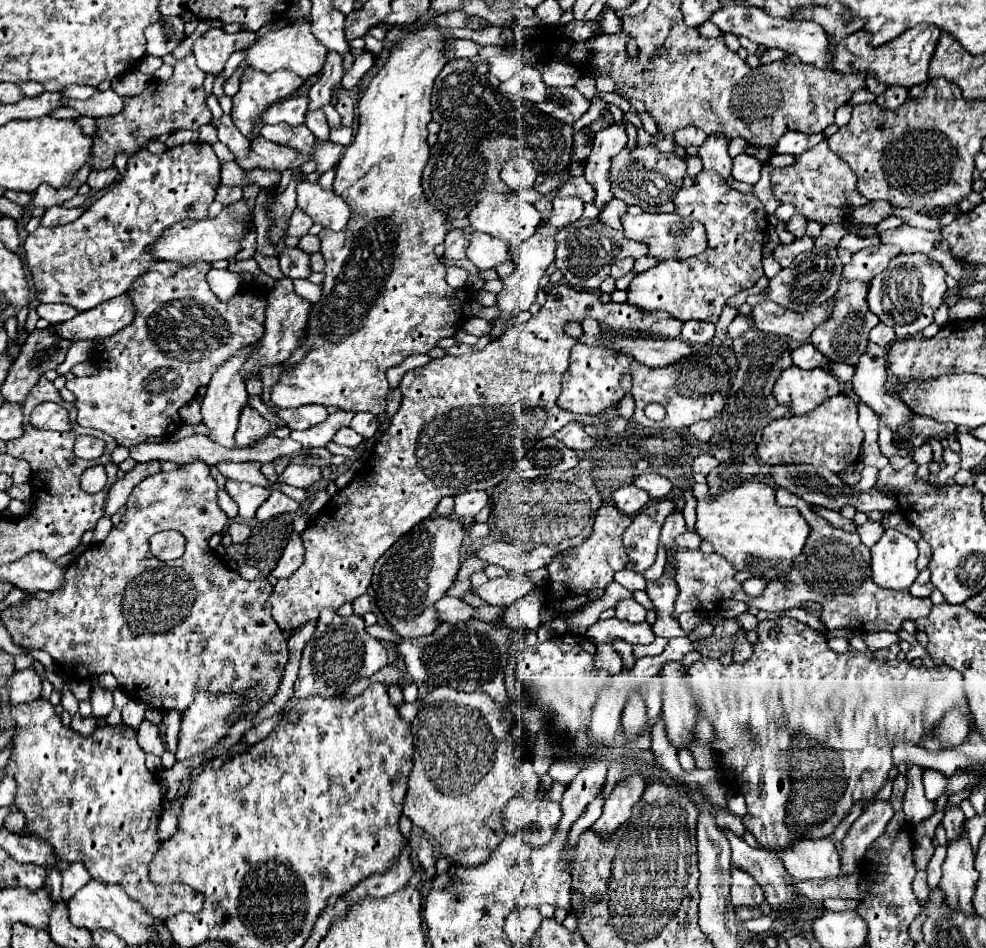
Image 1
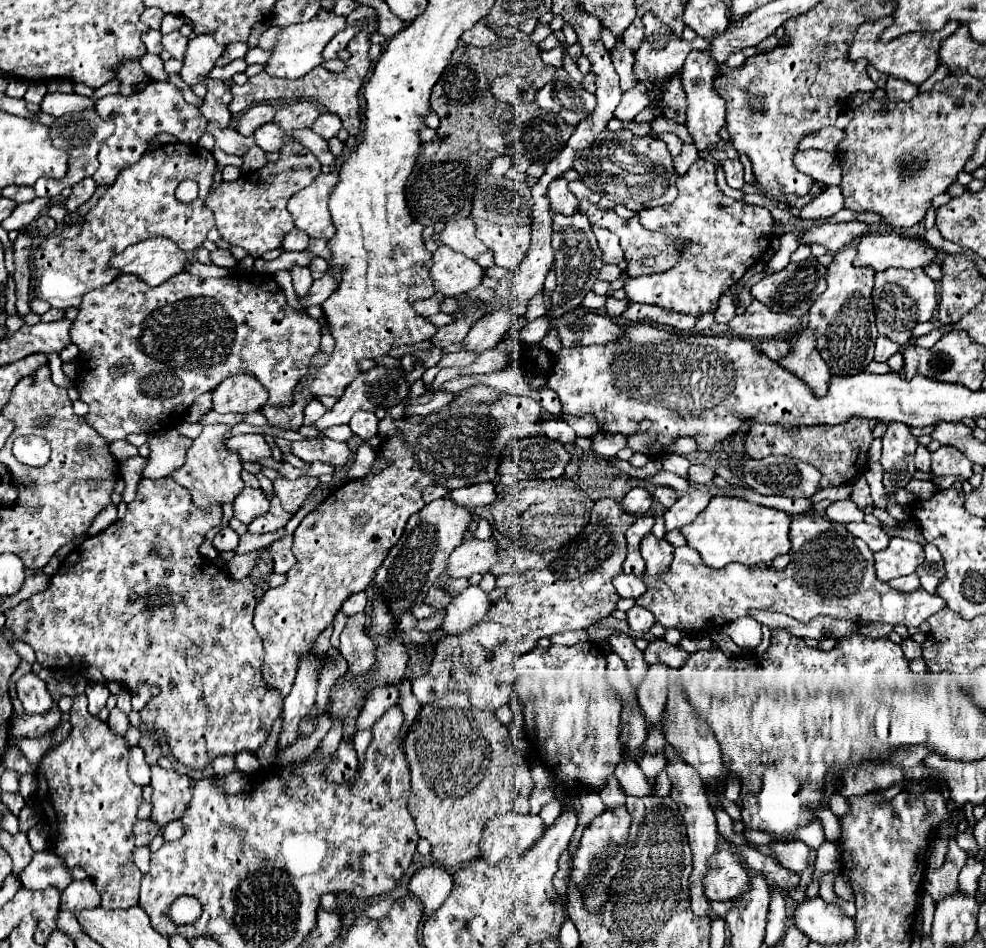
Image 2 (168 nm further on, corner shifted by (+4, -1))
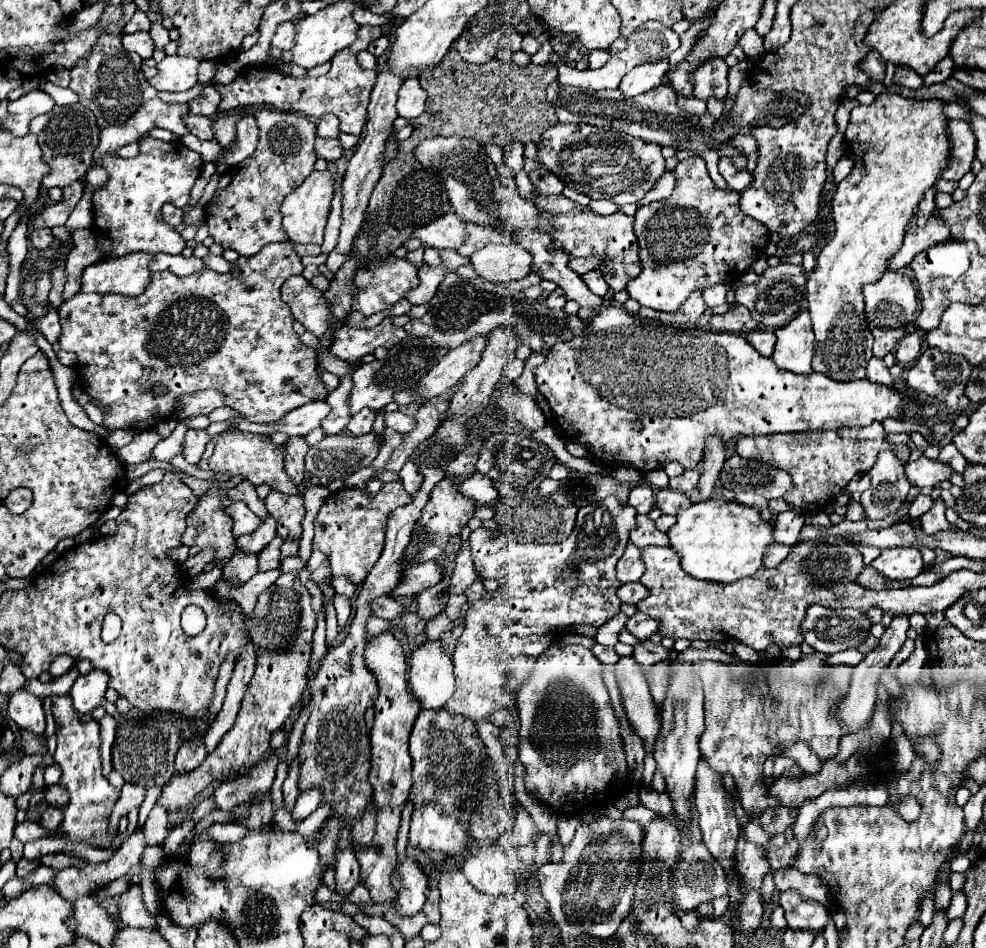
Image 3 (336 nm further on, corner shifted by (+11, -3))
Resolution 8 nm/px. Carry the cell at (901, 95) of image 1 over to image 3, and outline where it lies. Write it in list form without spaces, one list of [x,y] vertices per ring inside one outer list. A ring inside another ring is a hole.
[[[896,67],[894,83],[900,83],[902,87],[908,89],[918,89],[922,87],[922,75],[914,75],[914,71],[910,71],[908,67]]]

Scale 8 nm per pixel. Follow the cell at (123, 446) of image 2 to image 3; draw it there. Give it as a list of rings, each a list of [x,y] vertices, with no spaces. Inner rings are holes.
[[[150,429],[150,431],[136,431],[134,433],[134,441],[126,447],[122,447],[118,451],[118,457],[120,461],[128,463],[128,465],[136,465],[136,463],[144,463],[150,459],[152,455],[152,449],[158,445],[162,437],[158,435],[156,429]]]

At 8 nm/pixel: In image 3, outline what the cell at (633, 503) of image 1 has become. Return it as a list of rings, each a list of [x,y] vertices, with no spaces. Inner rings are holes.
[[[646,483],[632,487],[630,497],[628,497],[628,505],[632,505],[638,513],[650,513],[650,509],[654,507],[654,489]]]

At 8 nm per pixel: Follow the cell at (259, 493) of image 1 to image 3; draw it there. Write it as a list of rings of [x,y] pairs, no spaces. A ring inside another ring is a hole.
[[[238,501],[230,507],[226,507],[226,513],[230,515],[232,519],[232,531],[234,531],[234,537],[240,537],[240,535],[246,535],[246,533],[252,533],[260,527],[262,519],[256,517],[246,503]]]

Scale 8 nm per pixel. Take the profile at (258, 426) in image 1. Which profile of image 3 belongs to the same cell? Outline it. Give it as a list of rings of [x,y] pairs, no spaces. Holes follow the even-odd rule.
[[[224,431],[216,439],[214,455],[210,457],[210,469],[216,475],[228,475],[228,477],[240,477],[250,481],[254,487],[268,485],[274,491],[282,491],[286,495],[296,493],[296,485],[284,471],[282,463],[282,447],[276,445],[270,437],[244,433],[244,431]]]

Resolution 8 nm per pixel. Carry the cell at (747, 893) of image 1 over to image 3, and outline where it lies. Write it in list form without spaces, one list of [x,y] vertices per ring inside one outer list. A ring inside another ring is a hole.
[[[692,843],[684,847],[678,855],[678,863],[674,867],[674,907],[678,911],[696,911],[698,905],[722,897],[728,893],[728,877],[726,871],[710,857],[710,851],[704,843]]]

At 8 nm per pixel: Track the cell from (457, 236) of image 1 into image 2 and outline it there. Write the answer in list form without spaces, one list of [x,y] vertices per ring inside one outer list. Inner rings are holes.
[[[439,245],[439,249],[433,253],[431,277],[435,289],[445,297],[455,297],[459,293],[475,289],[481,283],[481,279],[473,279],[473,273],[477,269],[477,261],[467,259],[463,253],[457,253],[447,245]]]

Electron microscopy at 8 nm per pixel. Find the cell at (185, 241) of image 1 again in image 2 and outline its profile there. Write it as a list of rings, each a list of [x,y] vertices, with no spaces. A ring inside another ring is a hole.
[[[153,237],[115,255],[109,265],[121,273],[135,273],[149,285],[161,285],[177,273],[183,273],[185,265],[193,261],[197,261],[197,249],[177,253],[175,241]]]

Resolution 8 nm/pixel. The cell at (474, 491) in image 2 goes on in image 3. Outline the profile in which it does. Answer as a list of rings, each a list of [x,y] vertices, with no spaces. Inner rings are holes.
[[[474,473],[470,479],[464,479],[458,489],[462,495],[474,499],[476,505],[490,505],[498,497],[494,483],[482,473]]]

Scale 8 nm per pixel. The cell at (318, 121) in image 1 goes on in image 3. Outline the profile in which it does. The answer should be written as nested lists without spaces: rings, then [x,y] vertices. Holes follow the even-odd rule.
[[[324,115],[320,121],[318,121],[318,127],[316,127],[316,135],[318,137],[324,137],[324,139],[336,139],[340,129],[338,129],[338,119],[334,115]]]

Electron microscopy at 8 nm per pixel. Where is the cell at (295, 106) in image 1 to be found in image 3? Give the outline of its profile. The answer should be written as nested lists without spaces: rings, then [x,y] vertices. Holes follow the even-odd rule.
[[[218,115],[214,121],[212,121],[212,127],[214,127],[214,137],[216,141],[222,145],[222,147],[230,147],[232,145],[232,139],[234,139],[234,127],[236,127],[236,121],[238,117],[236,115]]]

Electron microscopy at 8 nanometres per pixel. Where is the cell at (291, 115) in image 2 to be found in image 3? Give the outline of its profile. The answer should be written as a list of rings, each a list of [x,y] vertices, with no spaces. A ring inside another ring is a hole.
[[[258,109],[254,119],[260,129],[254,155],[220,175],[216,193],[206,207],[210,237],[220,247],[234,249],[244,257],[256,255],[268,243],[286,241],[280,205],[314,171],[318,159],[314,151],[316,125],[308,117],[278,109]]]

